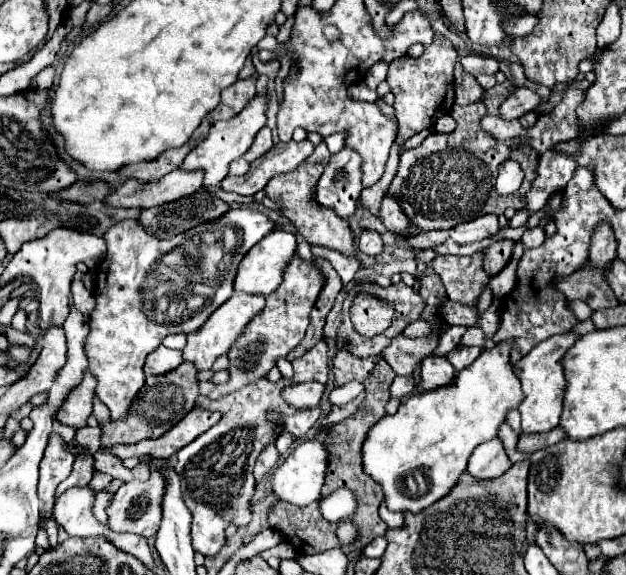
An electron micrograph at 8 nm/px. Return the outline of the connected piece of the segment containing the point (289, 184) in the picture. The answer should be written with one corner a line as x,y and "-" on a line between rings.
322,141
320,145
316,145
314,153
302,163
298,165
298,169
290,171
290,173
280,173
278,177
270,179
268,185
266,185
266,197
270,201
276,203
278,211
288,219
292,221
292,225
296,227
296,231
312,245
318,245
318,247
326,247
326,249
332,249
332,251
338,251
342,253
344,257
352,257
352,259
358,259
358,253
356,253
356,241
354,241
354,231
348,223
348,219
344,217
338,217
332,209
322,209
322,205
318,205
318,201
314,201
314,185
318,183
318,177
322,175
326,163
330,159
330,151
326,147
326,143

